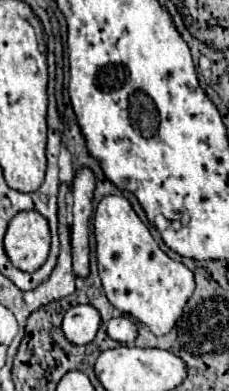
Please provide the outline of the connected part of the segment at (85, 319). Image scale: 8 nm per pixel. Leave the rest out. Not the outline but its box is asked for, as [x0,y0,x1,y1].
[62,305,100,345]

